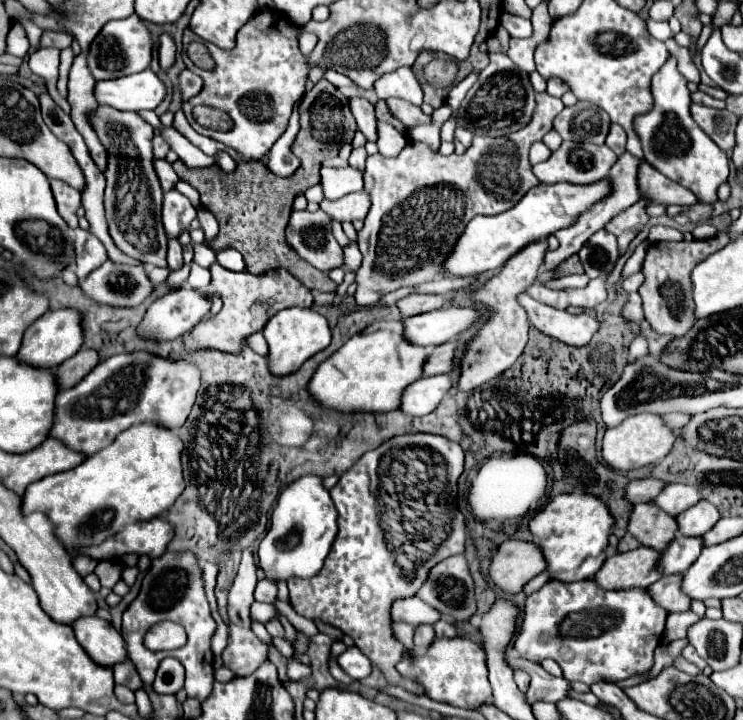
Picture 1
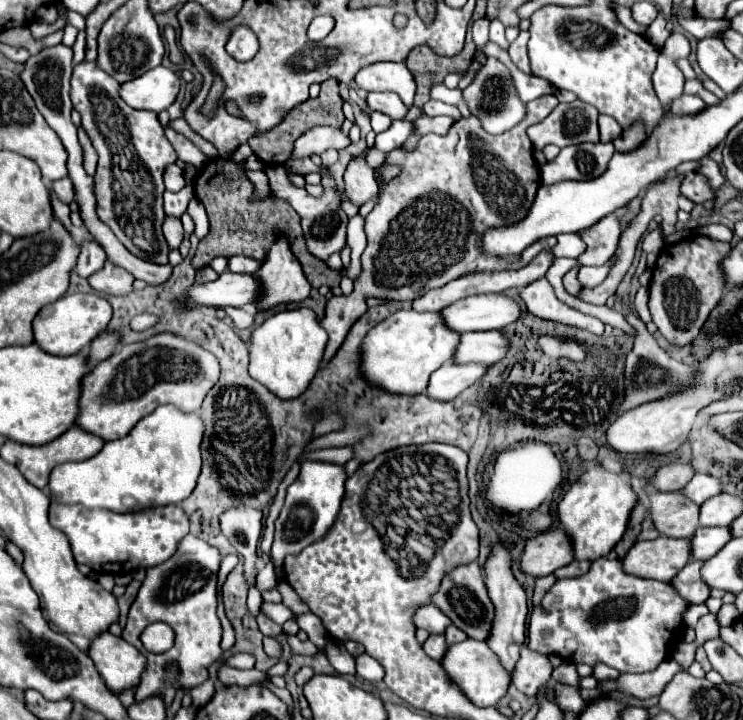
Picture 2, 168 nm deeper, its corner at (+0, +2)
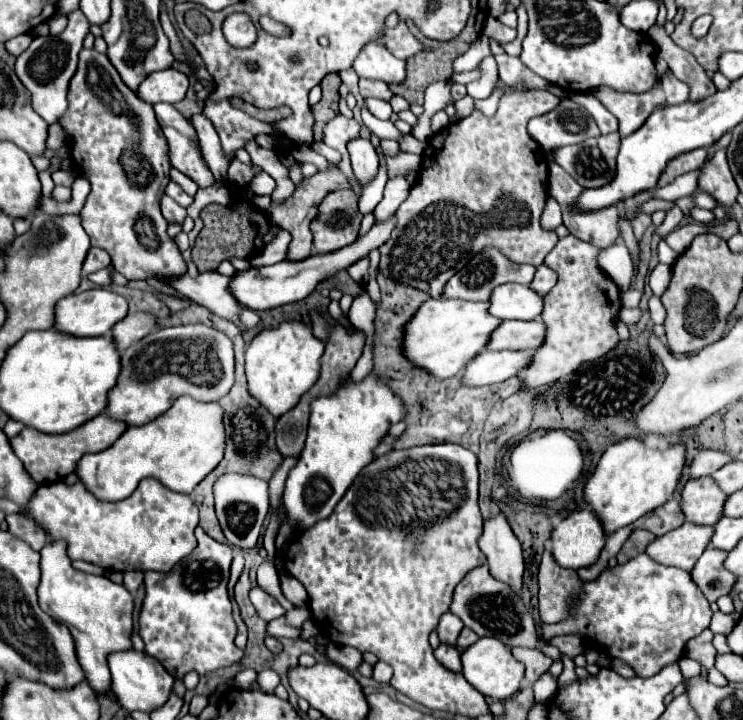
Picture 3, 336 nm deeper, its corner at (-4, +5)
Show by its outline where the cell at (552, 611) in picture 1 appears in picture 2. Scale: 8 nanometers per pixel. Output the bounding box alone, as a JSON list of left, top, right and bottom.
[527,557,689,673]

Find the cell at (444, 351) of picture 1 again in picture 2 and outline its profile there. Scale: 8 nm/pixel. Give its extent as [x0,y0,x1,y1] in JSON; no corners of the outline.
[453,331,505,365]

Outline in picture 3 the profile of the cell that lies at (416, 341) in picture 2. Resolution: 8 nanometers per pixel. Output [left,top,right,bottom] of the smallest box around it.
[405,298,503,378]

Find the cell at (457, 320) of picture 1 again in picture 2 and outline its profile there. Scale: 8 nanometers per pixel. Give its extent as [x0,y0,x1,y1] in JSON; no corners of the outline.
[441,293,519,333]

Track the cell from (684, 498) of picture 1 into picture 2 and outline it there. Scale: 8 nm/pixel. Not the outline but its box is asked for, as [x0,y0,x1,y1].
[681,473,721,505]

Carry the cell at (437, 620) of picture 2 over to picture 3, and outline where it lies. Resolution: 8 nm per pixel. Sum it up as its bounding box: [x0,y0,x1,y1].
[437,612,463,648]

